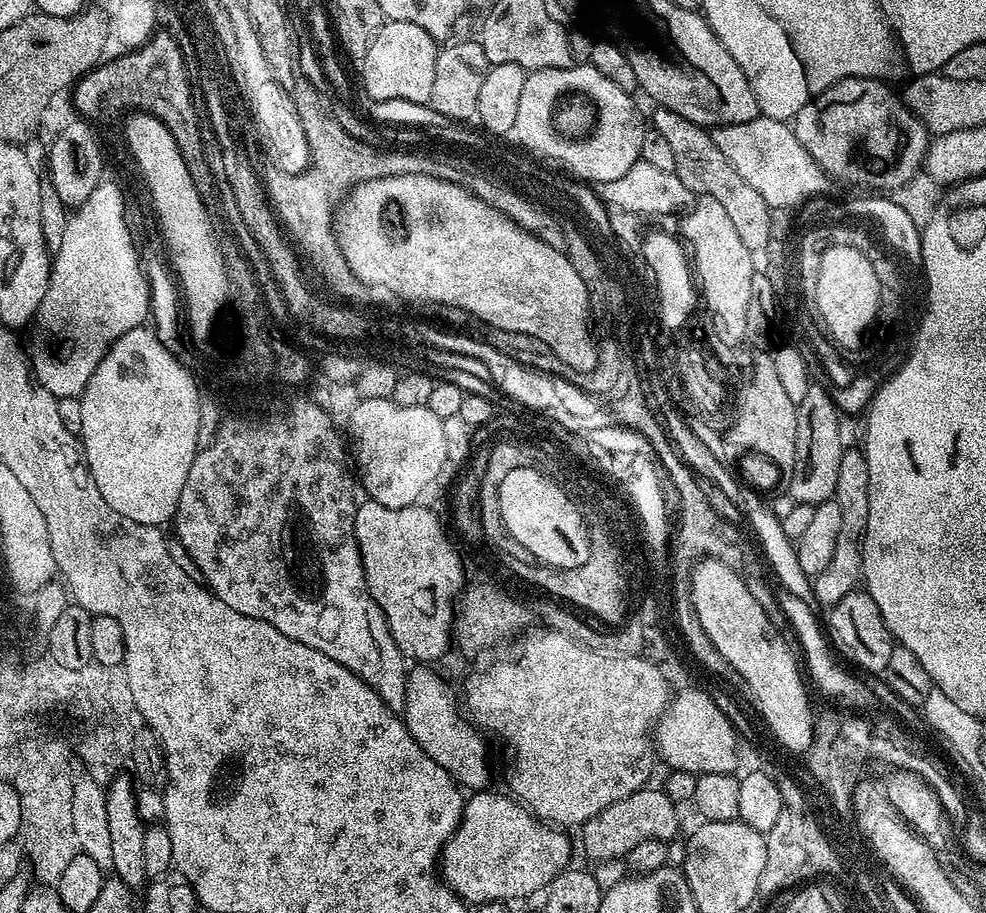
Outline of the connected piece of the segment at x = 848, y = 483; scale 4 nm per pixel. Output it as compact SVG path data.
M845 447L842 466L838 466L838 486L834 497L838 510L842 510L842 527L838 533L838 546L834 546L834 558L830 566L811 581L816 604L831 606L842 602L846 594L857 591L864 575L864 539L870 522L870 470L859 447Z

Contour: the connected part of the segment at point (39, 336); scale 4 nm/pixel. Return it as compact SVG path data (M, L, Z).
M101 182L94 194L90 194L90 198L69 215L62 247L56 256L51 257L52 273L46 298L42 298L42 306L34 317L36 333L30 347L32 374L50 395L57 398L80 396L113 342L122 338L122 334L141 327L150 316L147 278L132 239L129 217L126 212L124 214L126 196L123 191L120 193L118 185L108 183Z

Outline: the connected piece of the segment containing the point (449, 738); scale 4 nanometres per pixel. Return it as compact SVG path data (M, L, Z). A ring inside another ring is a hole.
M416 666L406 676L406 702L402 719L409 734L422 750L464 790L484 790L489 787L492 772L488 769L488 744L485 737L462 715L458 692L451 688L432 666Z

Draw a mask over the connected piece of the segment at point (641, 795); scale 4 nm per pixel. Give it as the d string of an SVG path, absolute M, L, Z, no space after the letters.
M645 786L639 792L606 806L606 810L585 822L582 825L581 832L584 833L580 836L580 844L592 862L599 862L627 857L634 846L647 840L672 842L680 828L680 816L676 810L677 805L664 790Z

